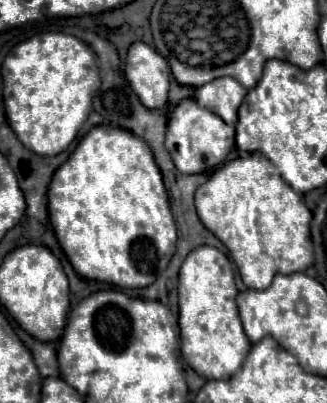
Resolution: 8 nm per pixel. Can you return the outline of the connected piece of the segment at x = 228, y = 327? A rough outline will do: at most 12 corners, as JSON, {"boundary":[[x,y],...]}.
{"boundary":[[189,252],[179,270],[183,360],[231,378],[251,342],[229,258]]}

